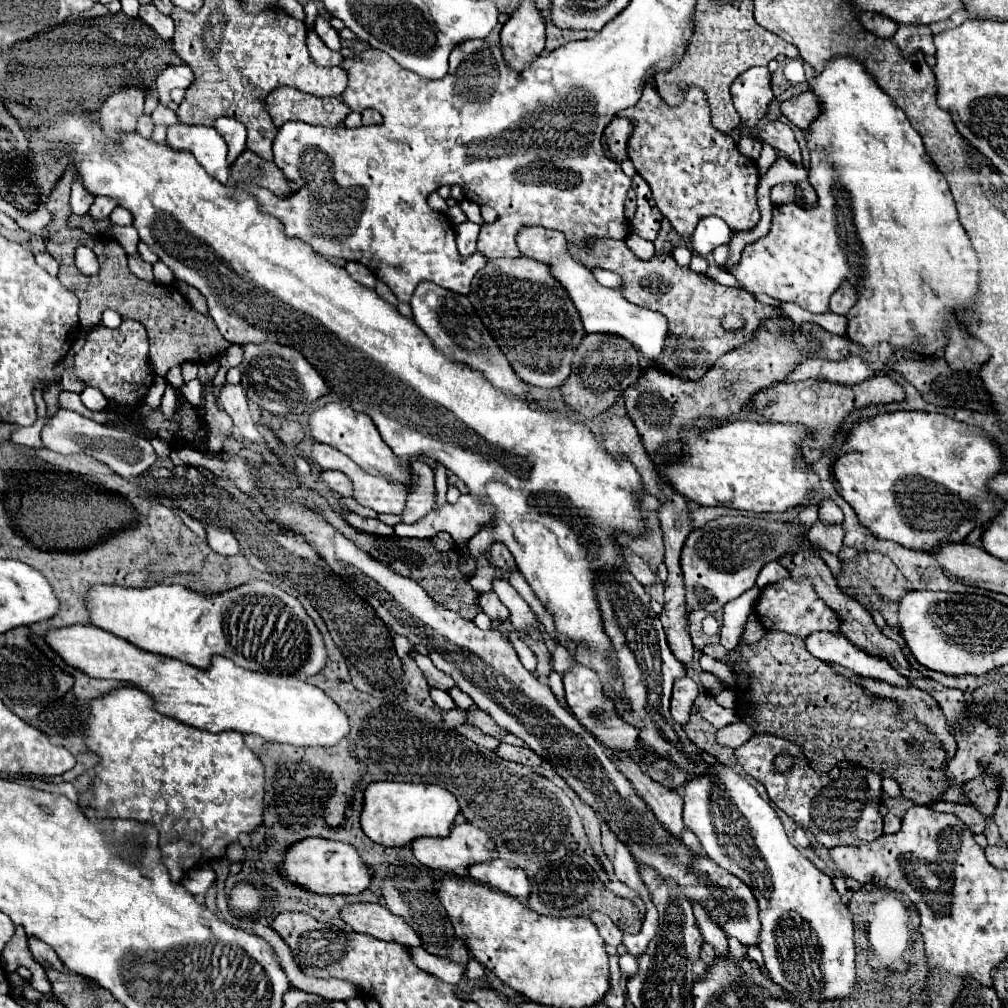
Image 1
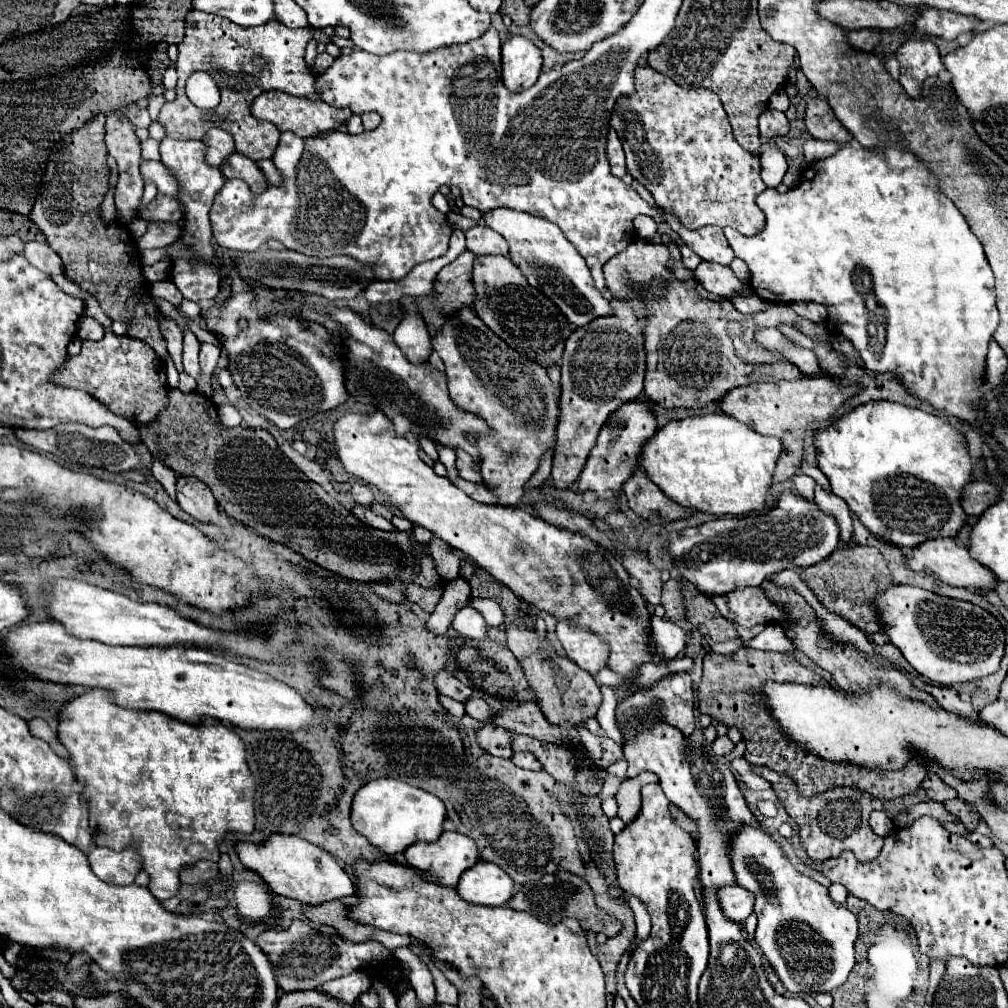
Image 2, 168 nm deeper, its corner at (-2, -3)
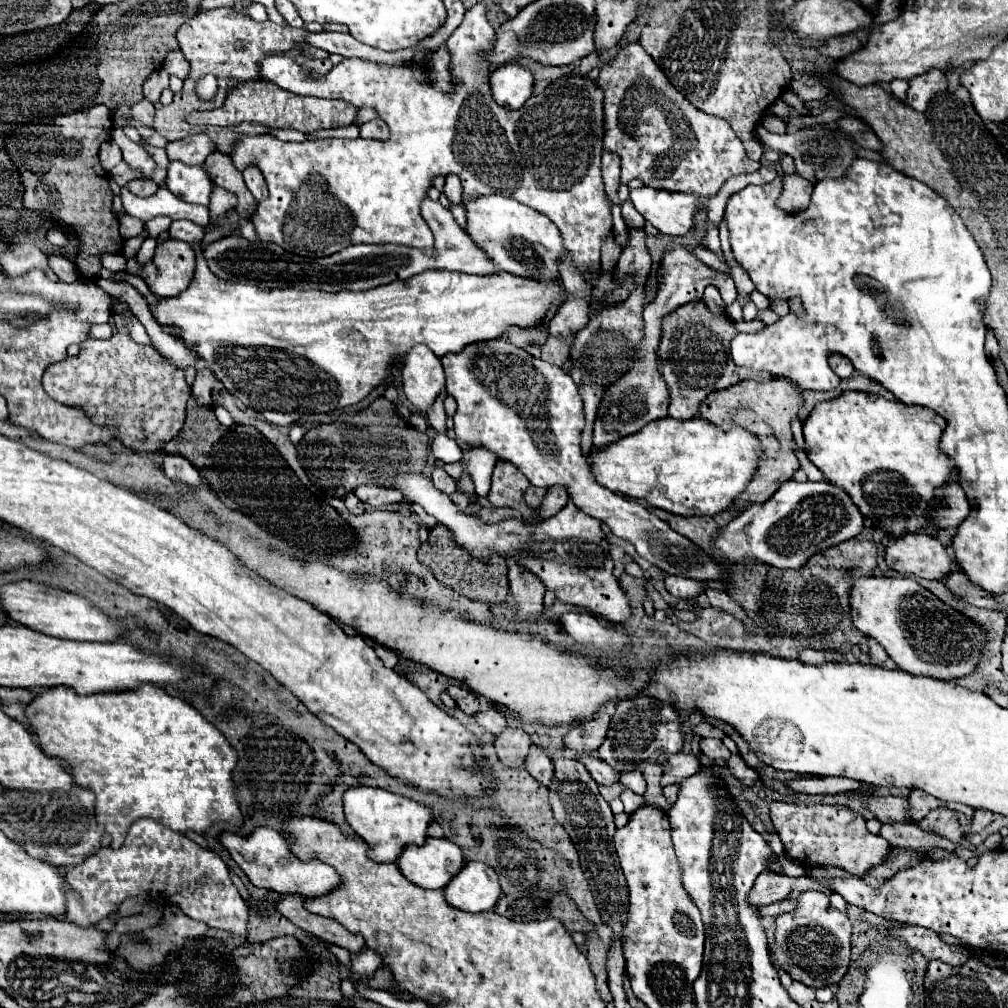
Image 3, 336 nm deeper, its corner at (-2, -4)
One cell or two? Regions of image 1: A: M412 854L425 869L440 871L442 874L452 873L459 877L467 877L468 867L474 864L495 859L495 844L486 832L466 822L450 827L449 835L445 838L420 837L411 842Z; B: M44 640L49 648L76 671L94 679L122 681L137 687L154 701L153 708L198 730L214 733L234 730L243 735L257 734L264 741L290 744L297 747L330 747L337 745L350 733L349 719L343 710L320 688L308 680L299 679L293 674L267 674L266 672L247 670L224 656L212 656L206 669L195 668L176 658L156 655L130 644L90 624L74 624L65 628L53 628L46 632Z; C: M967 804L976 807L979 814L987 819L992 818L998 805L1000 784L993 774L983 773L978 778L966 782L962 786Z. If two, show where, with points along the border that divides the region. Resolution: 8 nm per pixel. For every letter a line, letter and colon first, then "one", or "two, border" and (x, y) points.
A: one
B: one
C: one

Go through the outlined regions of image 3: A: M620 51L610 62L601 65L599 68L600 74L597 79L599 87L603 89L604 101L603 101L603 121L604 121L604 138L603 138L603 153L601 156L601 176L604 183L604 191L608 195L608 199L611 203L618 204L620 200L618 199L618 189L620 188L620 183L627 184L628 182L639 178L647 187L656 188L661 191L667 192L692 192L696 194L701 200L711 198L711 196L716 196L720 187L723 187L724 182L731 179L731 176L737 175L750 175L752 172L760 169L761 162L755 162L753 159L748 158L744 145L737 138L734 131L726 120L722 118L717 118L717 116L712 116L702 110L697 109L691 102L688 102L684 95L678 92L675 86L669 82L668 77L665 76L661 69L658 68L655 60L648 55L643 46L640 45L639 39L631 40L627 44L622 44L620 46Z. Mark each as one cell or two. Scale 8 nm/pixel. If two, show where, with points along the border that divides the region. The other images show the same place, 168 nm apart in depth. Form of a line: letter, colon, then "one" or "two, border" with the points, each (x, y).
A: two, border (604, 150), (611, 151), (619, 158), (621, 182)

